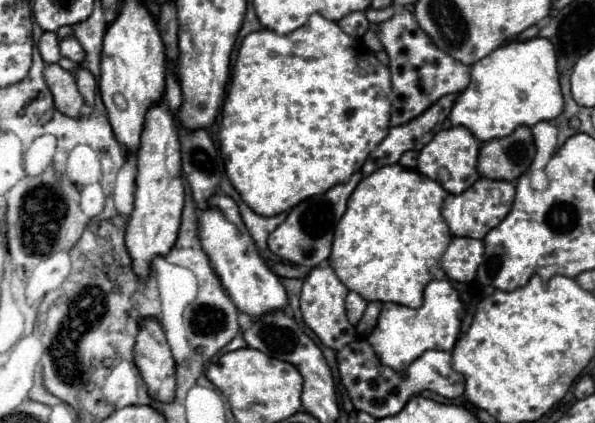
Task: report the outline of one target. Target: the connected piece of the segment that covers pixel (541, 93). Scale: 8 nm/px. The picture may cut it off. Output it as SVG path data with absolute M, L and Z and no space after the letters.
M533 38L527 42L515 42L515 40L507 42L495 52L491 52L491 56L485 56L483 60L473 64L471 84L457 98L449 120L453 126L465 126L467 130L471 130L477 140L487 142L509 136L517 126L533 126L543 120L553 120L561 114L561 110L563 110L563 96L559 88L555 50L551 48L549 40Z

